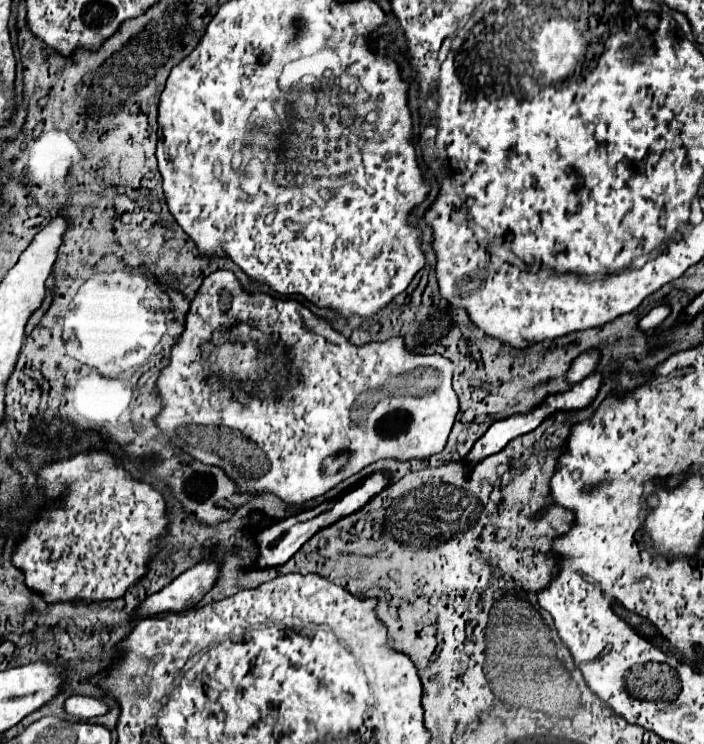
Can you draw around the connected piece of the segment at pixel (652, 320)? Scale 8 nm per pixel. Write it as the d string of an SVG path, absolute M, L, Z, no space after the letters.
M661 305L661 307L655 307L655 309L651 309L643 319L641 319L641 323L639 323L639 329L641 331L649 331L649 329L655 329L655 327L659 327L661 323L663 323L663 319L669 315L669 307L665 307L665 305Z

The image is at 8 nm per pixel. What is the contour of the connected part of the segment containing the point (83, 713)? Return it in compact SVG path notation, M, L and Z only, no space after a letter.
M73 695L65 701L65 709L69 715L77 717L77 719L91 719L91 717L99 717L105 715L109 711L109 707L101 701L101 699L93 699L93 697L83 697L83 695Z

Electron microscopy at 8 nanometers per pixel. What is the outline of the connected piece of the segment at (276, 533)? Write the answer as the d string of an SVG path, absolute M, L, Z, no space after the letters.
M373 473L365 479L361 479L355 487L351 487L349 491L345 491L343 495L335 497L335 499L329 499L329 501L323 501L321 505L313 507L313 509L307 509L307 511L301 511L293 517L287 517L283 521L275 521L271 523L267 529L263 529L259 535L257 535L257 541L259 541L259 559L257 559L257 565L255 567L275 567L275 565L283 565L287 563L299 549L303 543L307 543L317 531L333 525L335 521L351 515L351 513L357 513L361 511L375 495L379 495L387 485L391 483L391 475L389 473Z

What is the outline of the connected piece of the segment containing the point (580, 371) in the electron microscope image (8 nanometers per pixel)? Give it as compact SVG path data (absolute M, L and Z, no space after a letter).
M591 349L591 351L579 355L579 357L573 361L573 365L571 365L569 373L567 373L567 381L569 381L569 383L577 383L579 379L591 375L593 369L597 367L597 363L599 363L599 357L601 357L601 353L599 353L597 349Z

